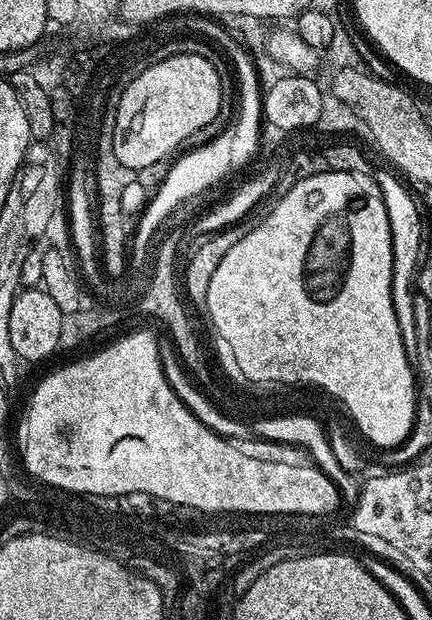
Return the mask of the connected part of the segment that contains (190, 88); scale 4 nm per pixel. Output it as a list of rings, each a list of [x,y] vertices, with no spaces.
[[[182,54],[150,65],[129,82],[118,102],[117,124],[113,128],[114,154],[118,154],[118,162],[139,170],[169,159],[194,130],[214,122],[220,113],[222,98],[219,74],[206,58]]]

